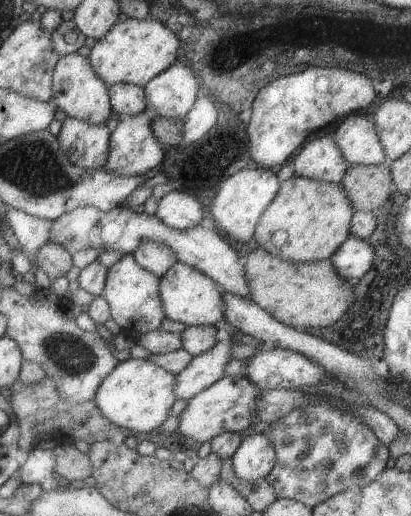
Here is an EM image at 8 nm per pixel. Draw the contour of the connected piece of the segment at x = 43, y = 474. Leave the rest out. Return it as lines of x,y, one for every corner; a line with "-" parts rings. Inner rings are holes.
32,449
28,452
27,462
18,469
18,476
21,476
23,483
35,483
41,486
43,491
52,489
66,489
72,487
62,477
57,480
53,473
56,468
56,458
53,449

